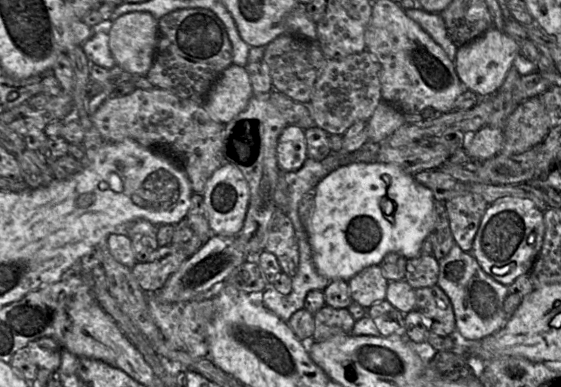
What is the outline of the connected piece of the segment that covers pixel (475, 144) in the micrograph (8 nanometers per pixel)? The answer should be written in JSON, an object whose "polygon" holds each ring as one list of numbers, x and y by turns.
{"polygon":[[484,126,467,135,466,150,474,162,482,162,498,154,504,144,503,130,497,127]]}

